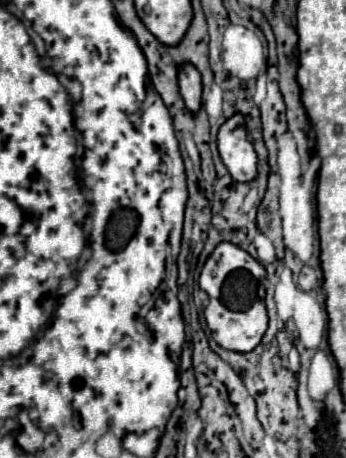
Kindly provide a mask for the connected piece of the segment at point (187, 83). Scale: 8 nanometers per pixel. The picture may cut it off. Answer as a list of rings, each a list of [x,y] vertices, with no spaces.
[[[193,64],[179,66],[177,82],[179,82],[179,92],[185,100],[185,106],[191,112],[197,112],[201,108],[201,74],[199,74],[199,70]]]

